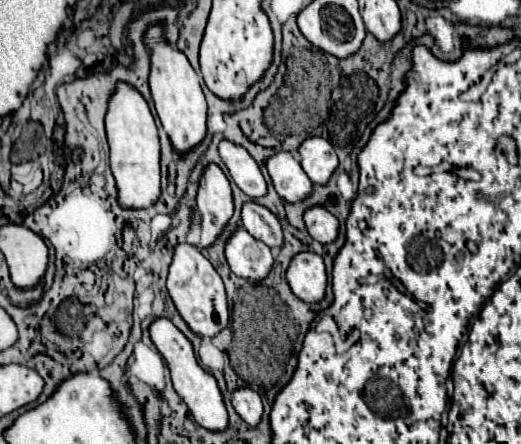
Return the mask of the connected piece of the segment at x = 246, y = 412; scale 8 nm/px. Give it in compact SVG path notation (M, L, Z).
M240 388L234 392L232 396L232 406L238 412L238 416L248 422L252 428L256 428L262 420L264 414L264 406L262 406L262 398L258 396L258 392L250 390L250 388Z

